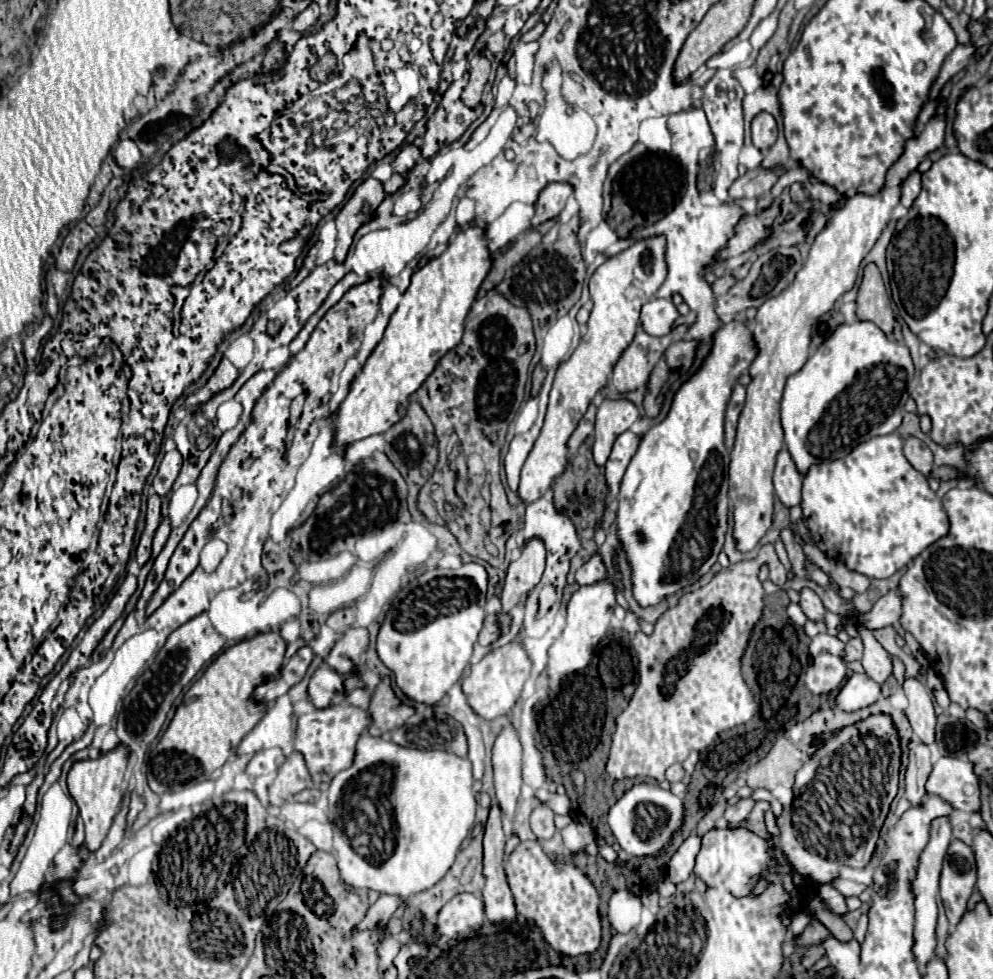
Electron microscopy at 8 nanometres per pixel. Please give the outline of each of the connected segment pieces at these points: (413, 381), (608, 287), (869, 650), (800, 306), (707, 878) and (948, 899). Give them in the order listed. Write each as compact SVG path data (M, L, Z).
M471 226L459 232L439 258L429 260L411 276L411 286L391 316L383 340L365 360L361 372L349 386L349 394L337 408L337 446L347 448L357 440L383 434L401 420L407 412L409 396L421 388L441 356L459 344L467 312L489 268L491 260L483 228Z
M659 236L651 240L641 240L625 252L609 258L591 276L589 292L593 300L593 310L587 322L587 334L575 348L571 358L561 362L555 374L541 434L535 440L535 446L529 452L525 466L521 470L519 496L527 502L541 498L553 486L553 480L561 476L561 472L565 472L569 458L569 436L587 412L595 394L607 386L609 374L621 358L621 352L625 352L625 348L633 342L633 336L639 328L639 314L643 304L655 296L655 292L667 276L663 254L665 238Z
M851 608L851 610L845 614L845 618L849 618L849 620L857 626L859 638L861 638L863 644L865 644L865 652L863 652L861 664L863 664L865 672L867 672L875 682L883 684L883 682L893 674L891 656L889 656L889 652L875 640L875 636L873 636L865 626L859 624L857 616L859 616L859 612L857 612L855 608Z
M941 98L927 126L905 142L903 154L887 170L885 186L877 194L869 196L857 192L855 196L845 200L845 206L839 208L829 220L829 224L815 236L809 258L803 264L803 268L797 272L793 284L785 288L785 292L781 292L779 296L767 300L757 310L757 316L751 322L751 336L757 346L757 356L749 366L751 384L747 386L747 400L739 416L737 438L729 464L729 498L735 508L733 536L741 552L753 550L771 526L771 514L773 514L771 478L773 478L777 452L783 448L783 428L781 428L779 412L781 412L785 380L797 370L801 370L801 366L807 362L813 324L819 320L819 316L823 316L833 308L837 298L841 298L845 292L849 292L855 286L863 258L871 252L871 248L883 234L885 226L889 224L893 208L899 204L901 184L907 180L911 172L917 170L917 166L923 162L923 158L929 152L943 146L945 126L947 126L945 110L947 110L947 98Z
M717 826L703 836L701 850L697 854L695 874L711 888L725 888L735 896L747 896L753 888L753 878L761 872L767 856L765 840L749 832L747 828L723 828Z
M951 840L945 854L943 872L941 872L941 900L949 918L951 928L961 922L965 914L967 900L973 894L977 882L977 864L975 852L961 840Z

